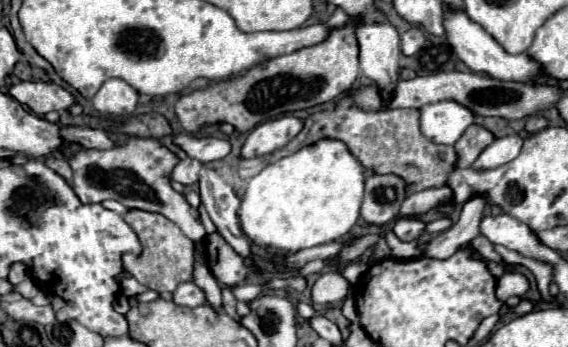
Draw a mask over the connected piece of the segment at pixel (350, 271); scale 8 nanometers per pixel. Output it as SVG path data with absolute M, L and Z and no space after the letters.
M349 262L345 268L343 268L343 276L351 282L351 284L357 284L359 278L367 272L369 264L357 264L357 262Z

